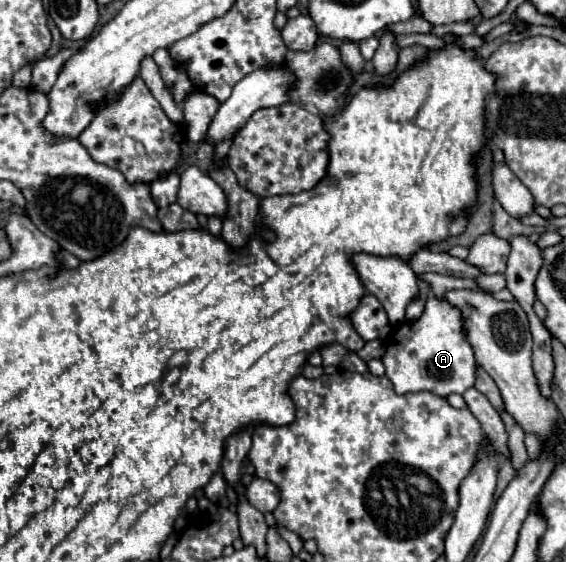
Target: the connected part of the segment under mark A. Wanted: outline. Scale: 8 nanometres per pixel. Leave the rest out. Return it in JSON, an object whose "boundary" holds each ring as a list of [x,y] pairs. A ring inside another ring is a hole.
{"boundary":[[[437,297],[427,299],[419,319],[403,323],[395,329],[391,339],[385,343],[385,355],[381,361],[385,365],[387,379],[393,383],[399,395],[429,391],[439,397],[447,397],[451,393],[463,393],[475,383],[477,361],[465,339],[463,315],[459,309]]]}

